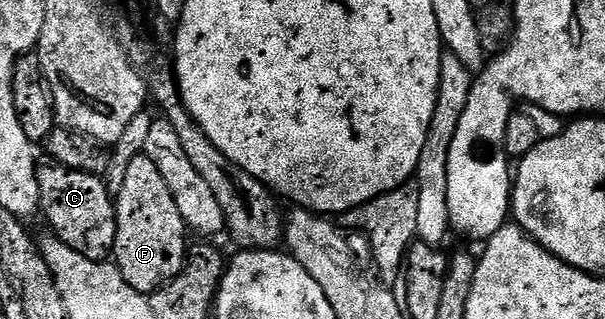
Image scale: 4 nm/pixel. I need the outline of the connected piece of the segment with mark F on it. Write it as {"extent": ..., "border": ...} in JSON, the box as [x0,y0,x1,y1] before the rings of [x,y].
{"extent":[113,155,187,295],"border":[[[144,155],[128,158],[125,178],[121,181],[121,190],[115,193],[117,210],[117,238],[113,244],[115,264],[121,269],[123,279],[141,294],[152,295],[161,286],[180,275],[186,265],[185,233],[187,226],[179,215],[179,209],[173,198],[173,192],[167,187],[161,172],[152,159]]]}

